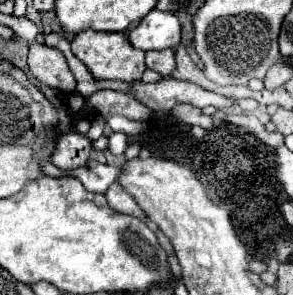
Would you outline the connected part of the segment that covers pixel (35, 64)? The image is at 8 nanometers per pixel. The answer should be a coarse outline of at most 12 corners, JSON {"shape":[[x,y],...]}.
{"shape":[[43,44],[29,48],[31,74],[45,86],[75,92],[65,56]]}

